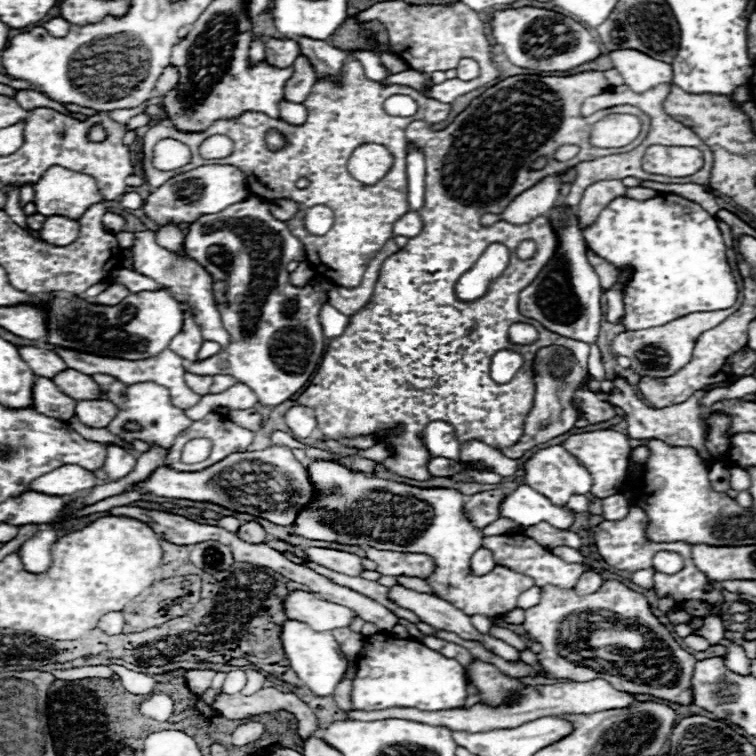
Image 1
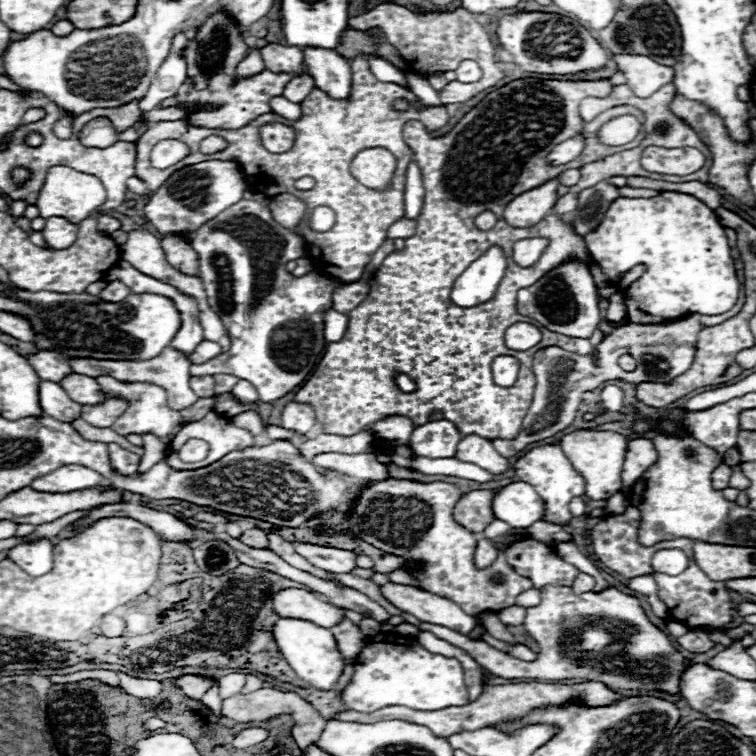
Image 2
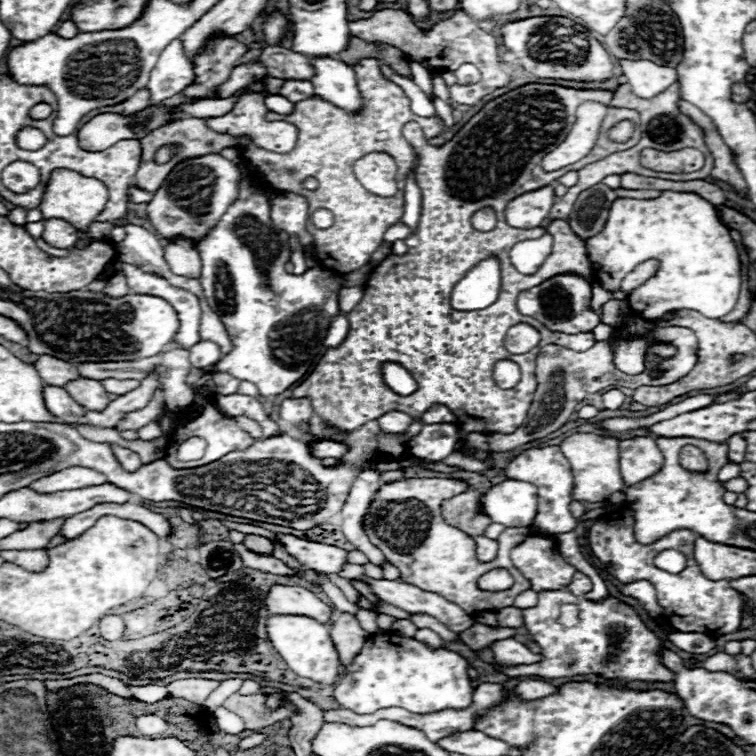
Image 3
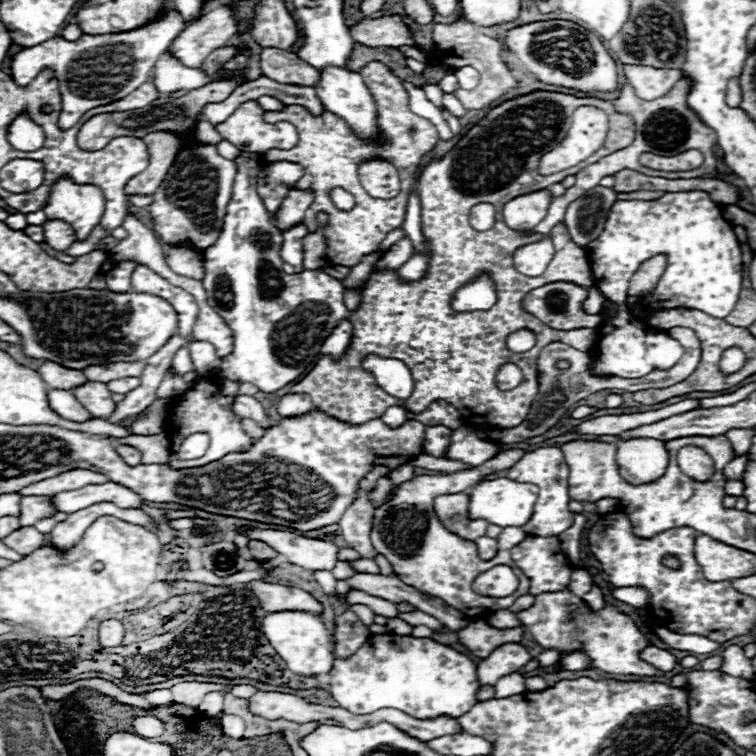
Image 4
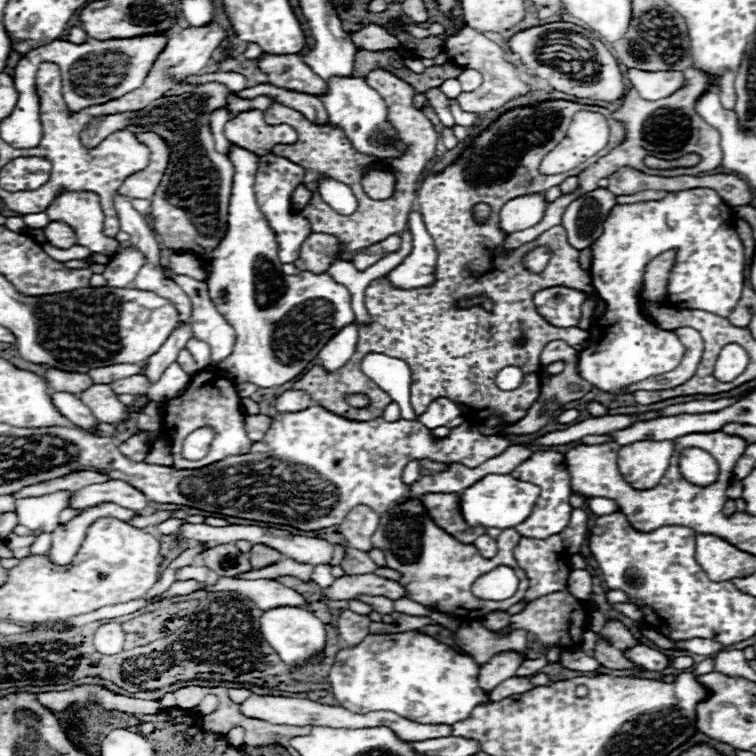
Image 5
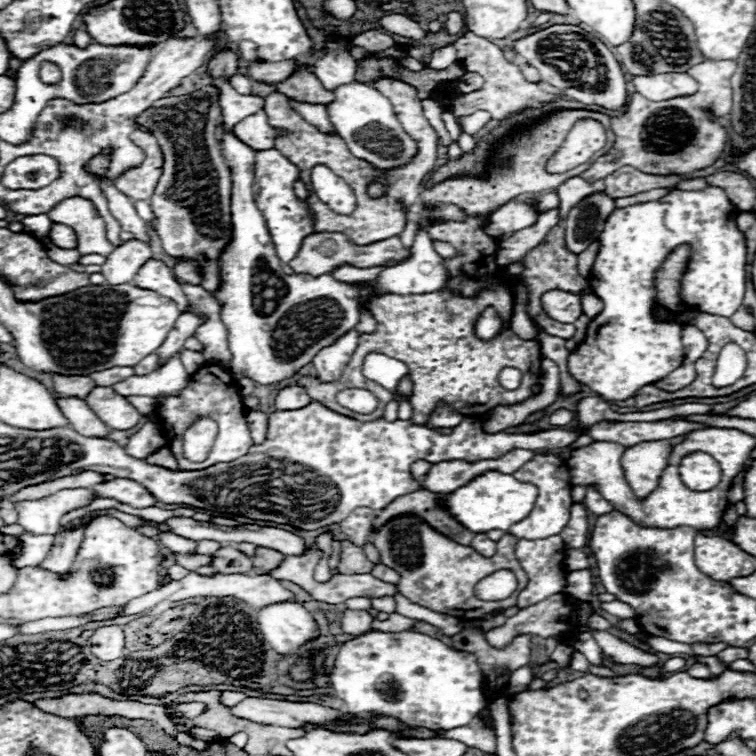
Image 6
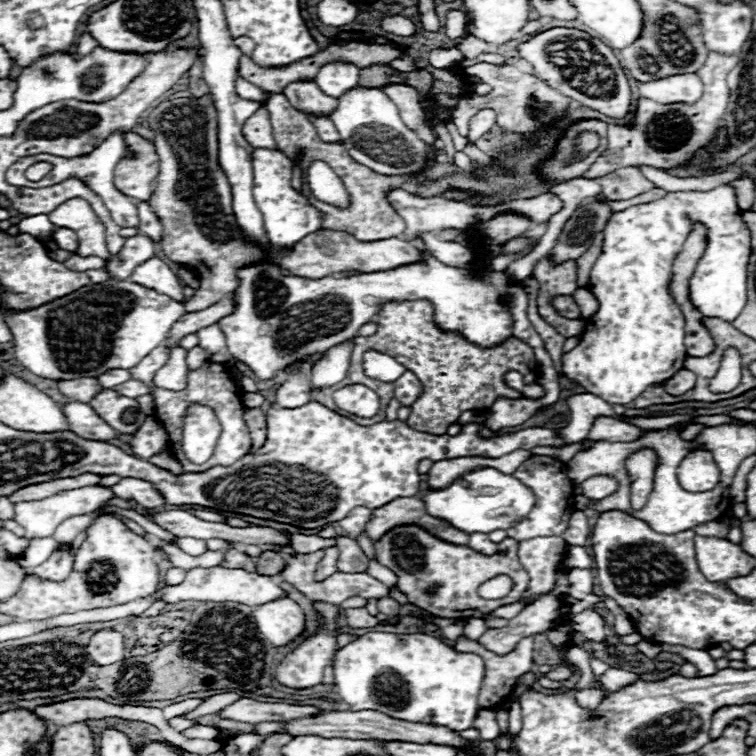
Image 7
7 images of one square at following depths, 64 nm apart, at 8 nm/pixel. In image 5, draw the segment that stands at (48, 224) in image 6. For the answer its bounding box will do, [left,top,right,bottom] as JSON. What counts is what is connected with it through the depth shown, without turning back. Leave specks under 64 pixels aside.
[24,212,50,228]

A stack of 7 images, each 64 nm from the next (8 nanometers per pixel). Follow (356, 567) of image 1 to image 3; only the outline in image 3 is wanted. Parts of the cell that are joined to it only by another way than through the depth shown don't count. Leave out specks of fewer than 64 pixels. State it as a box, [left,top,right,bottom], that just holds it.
[278,534,348,572]

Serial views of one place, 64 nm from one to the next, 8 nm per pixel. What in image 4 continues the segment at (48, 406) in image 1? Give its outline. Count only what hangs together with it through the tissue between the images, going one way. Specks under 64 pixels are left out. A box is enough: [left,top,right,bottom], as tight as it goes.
[48,390,90,422]

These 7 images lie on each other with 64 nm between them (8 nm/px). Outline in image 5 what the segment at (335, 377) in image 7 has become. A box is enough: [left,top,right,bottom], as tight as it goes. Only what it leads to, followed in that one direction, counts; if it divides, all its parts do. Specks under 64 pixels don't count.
[318,324,358,372]

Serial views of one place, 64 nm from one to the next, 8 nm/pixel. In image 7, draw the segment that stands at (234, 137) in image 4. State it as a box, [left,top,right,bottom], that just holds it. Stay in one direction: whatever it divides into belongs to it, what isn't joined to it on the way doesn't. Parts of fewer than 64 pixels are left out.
[242,108,276,150]

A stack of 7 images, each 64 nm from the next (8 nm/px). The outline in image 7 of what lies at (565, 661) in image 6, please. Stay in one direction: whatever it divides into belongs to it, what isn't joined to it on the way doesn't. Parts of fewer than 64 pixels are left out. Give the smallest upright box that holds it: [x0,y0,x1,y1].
[546,664,572,682]

